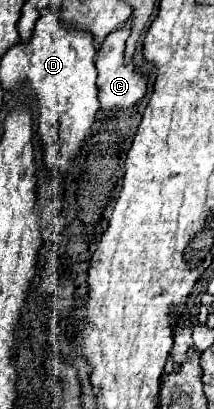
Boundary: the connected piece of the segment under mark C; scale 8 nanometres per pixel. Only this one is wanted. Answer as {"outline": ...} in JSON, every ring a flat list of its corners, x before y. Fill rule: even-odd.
{"outline":[[125,24,121,30,111,32,101,48,99,48,99,58,97,58,97,88,99,88,99,102,101,102,101,110,109,112,109,110,133,110,137,100,141,100,145,96,145,82,147,78,137,74,133,64,125,64,123,58,123,50,125,50,125,40,129,36,129,24]]}

